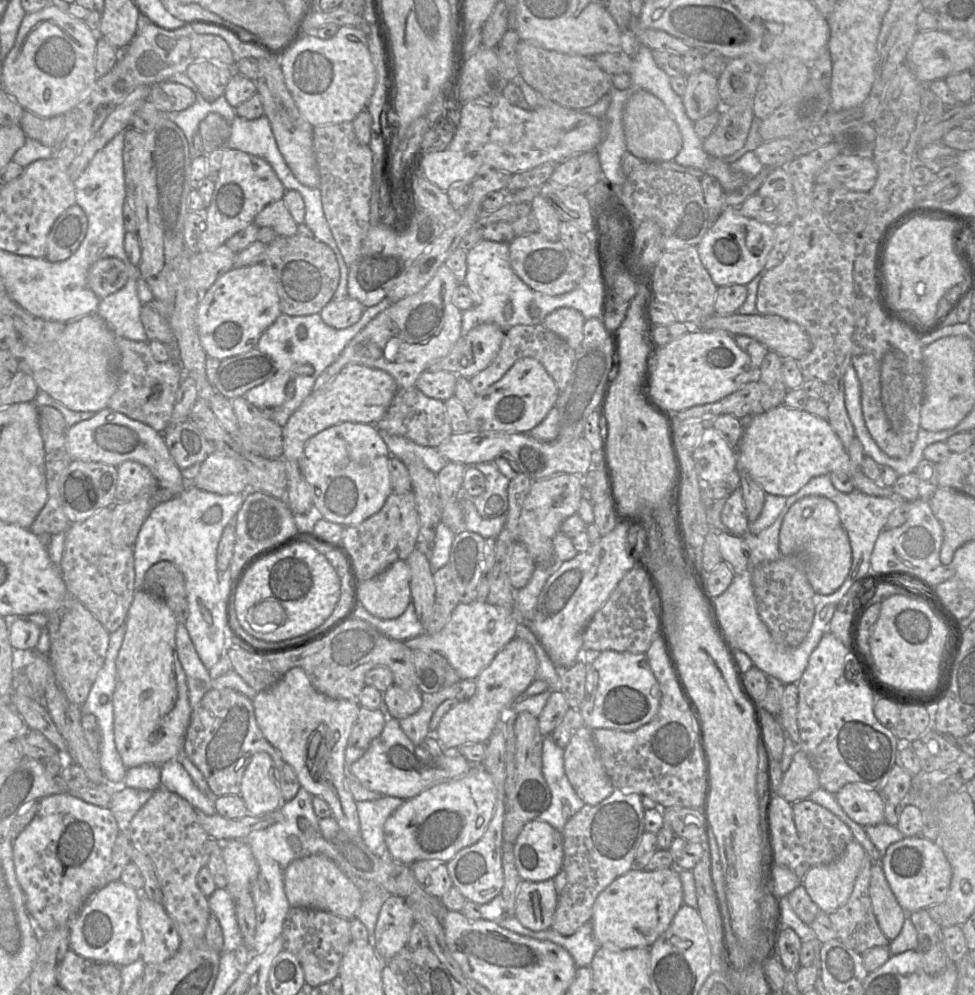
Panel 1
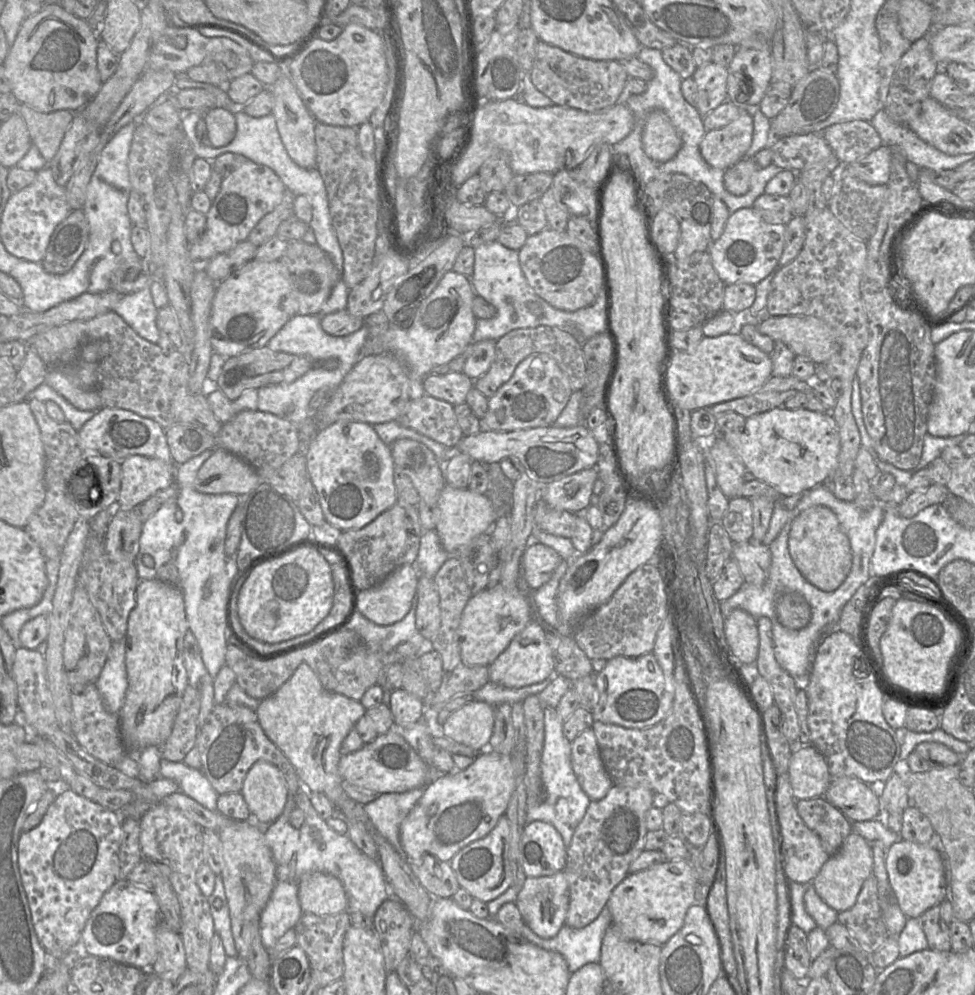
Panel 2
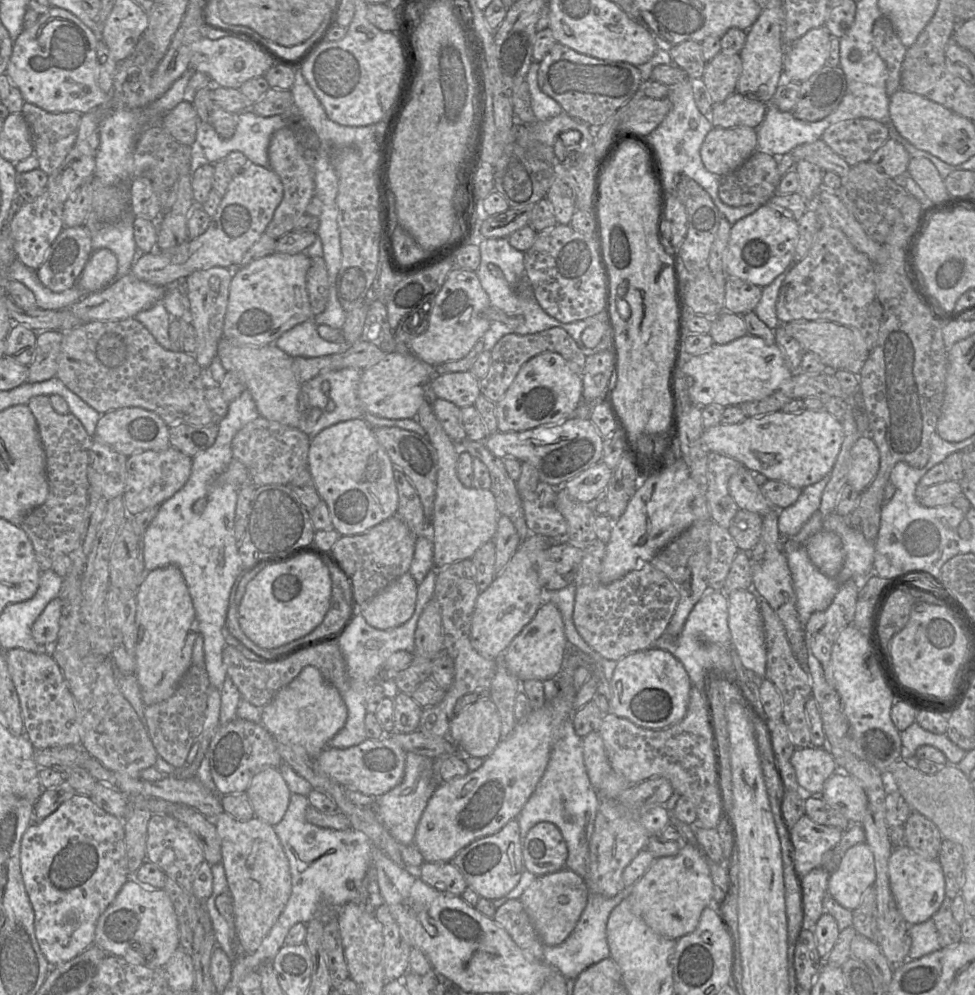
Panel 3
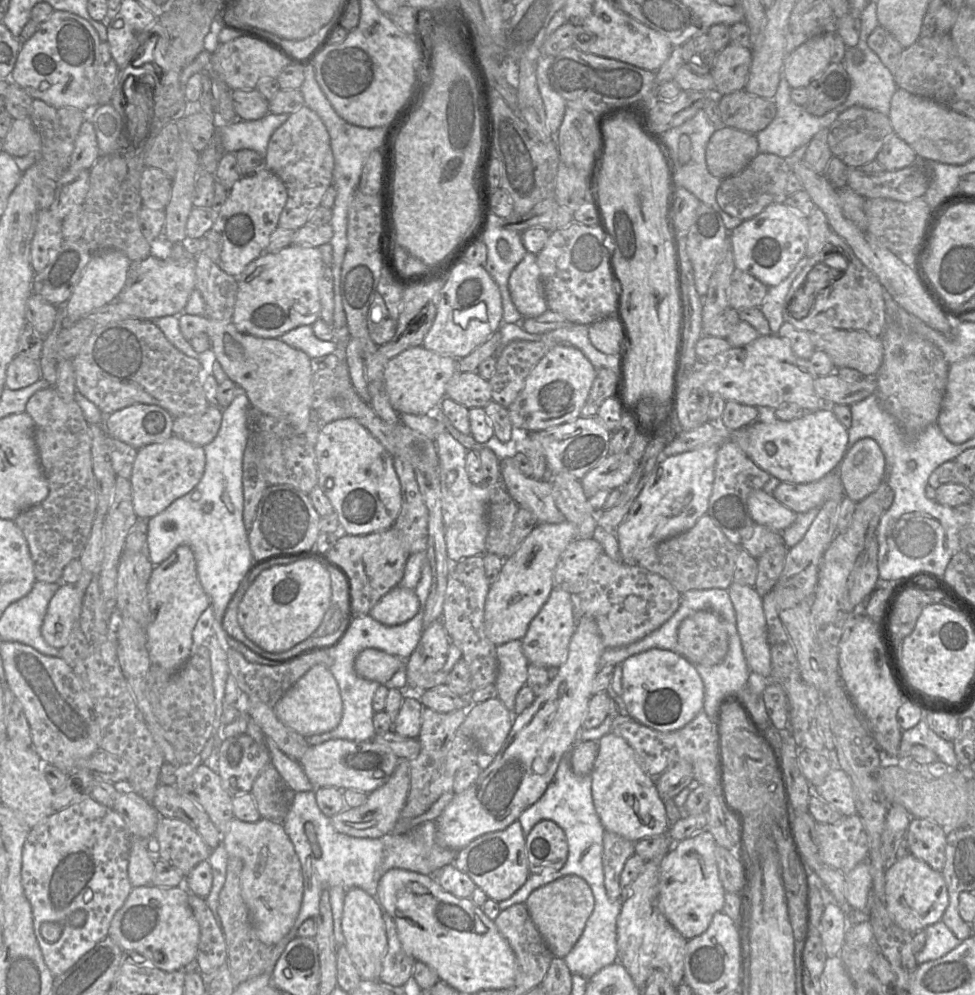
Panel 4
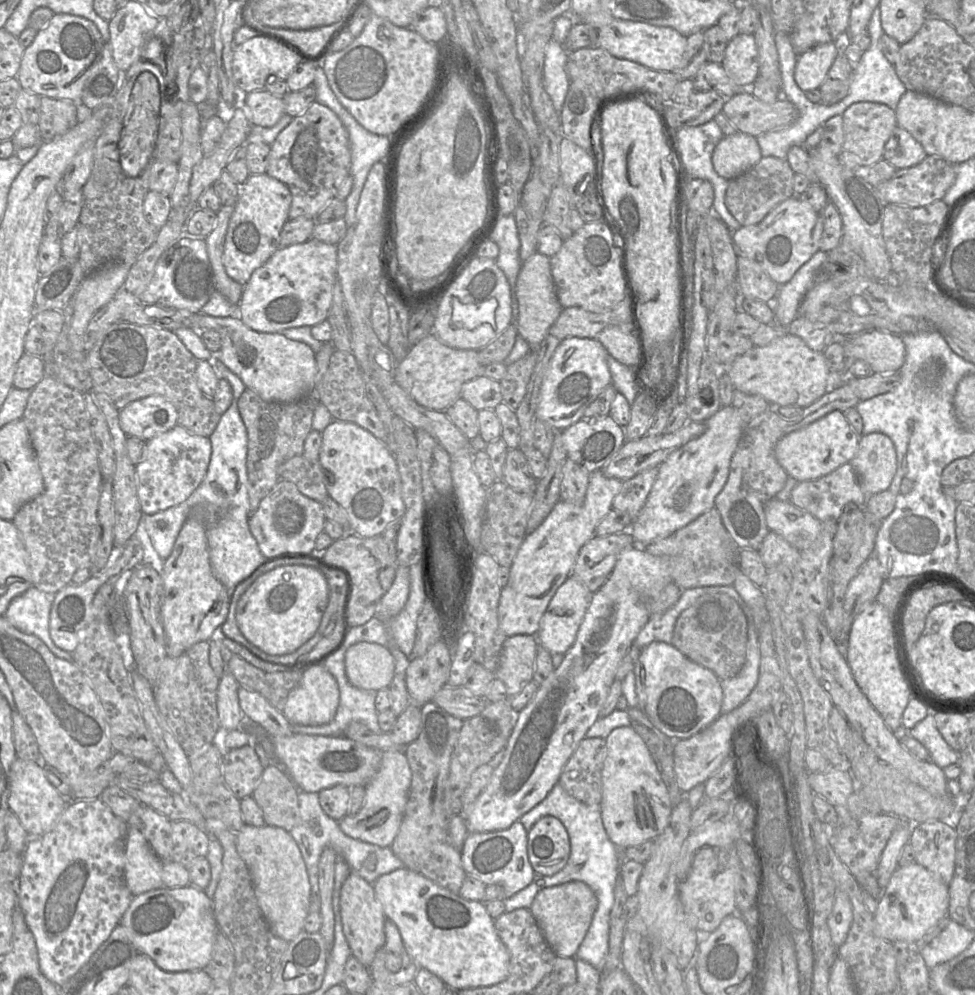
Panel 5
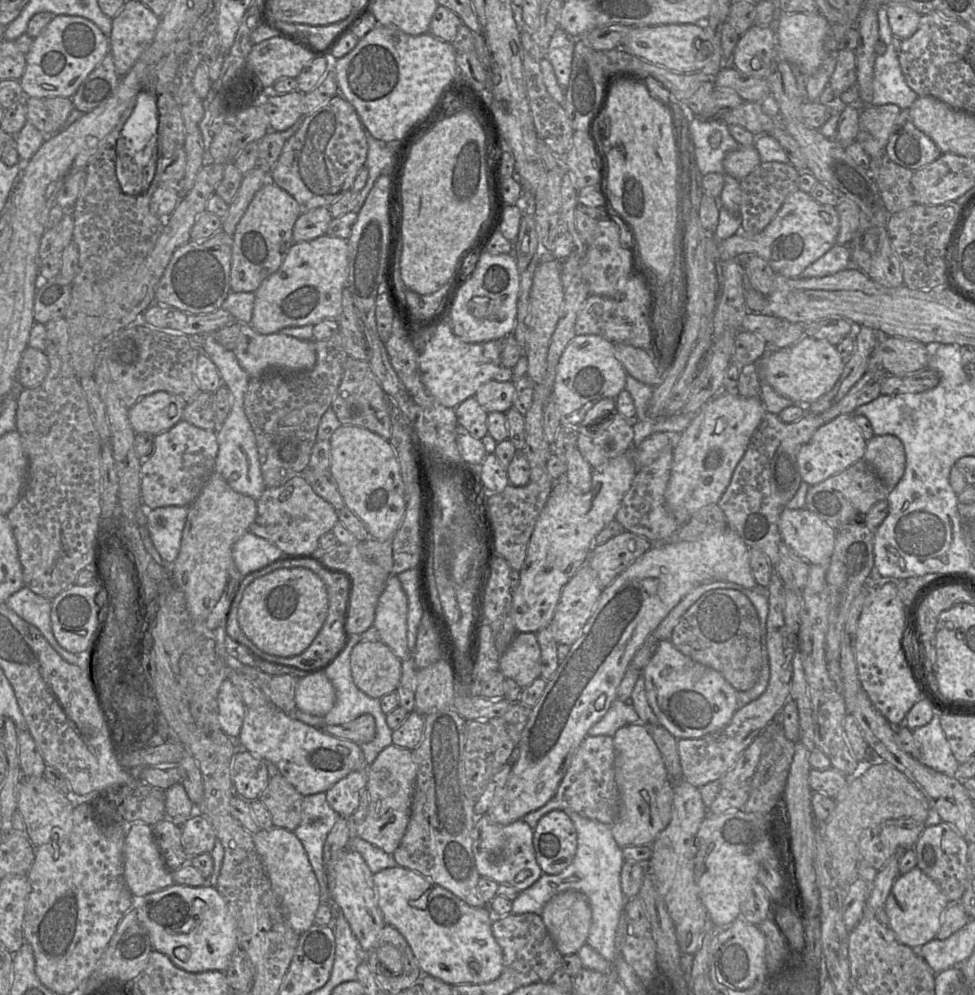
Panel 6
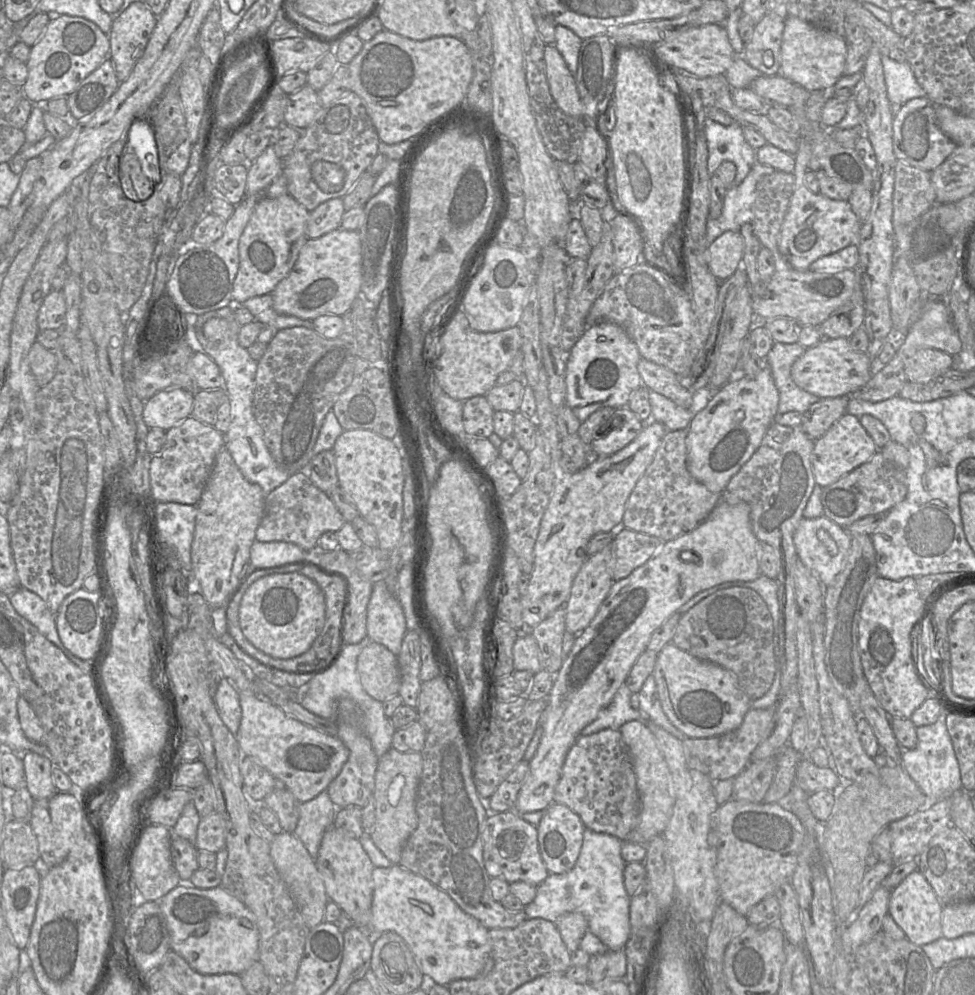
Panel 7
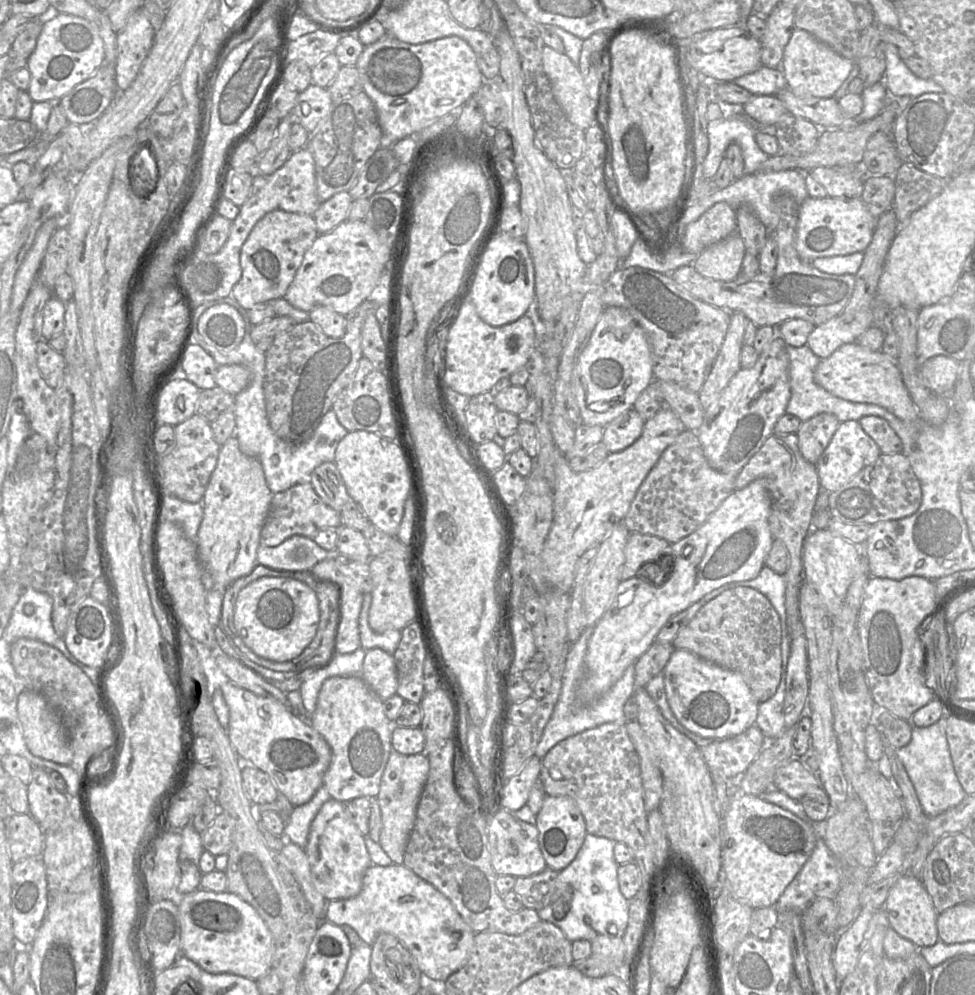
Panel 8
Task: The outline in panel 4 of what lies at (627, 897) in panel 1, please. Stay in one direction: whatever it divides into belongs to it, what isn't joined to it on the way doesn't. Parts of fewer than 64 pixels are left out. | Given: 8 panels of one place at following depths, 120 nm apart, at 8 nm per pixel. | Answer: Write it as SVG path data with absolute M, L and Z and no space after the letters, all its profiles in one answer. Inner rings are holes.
M703 829L690 838L674 843L670 851L659 860L659 908L687 940L704 933L713 915L722 911L724 906L726 891L719 878L716 846L712 834Z

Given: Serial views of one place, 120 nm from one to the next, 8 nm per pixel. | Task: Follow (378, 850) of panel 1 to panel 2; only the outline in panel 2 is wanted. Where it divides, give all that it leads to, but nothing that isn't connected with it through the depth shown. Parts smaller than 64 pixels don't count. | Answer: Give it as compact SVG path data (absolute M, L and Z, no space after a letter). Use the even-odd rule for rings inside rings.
M426 786L402 793L383 793L374 801L365 804L364 810L375 829L386 838L403 860L408 860L400 841L400 826Z

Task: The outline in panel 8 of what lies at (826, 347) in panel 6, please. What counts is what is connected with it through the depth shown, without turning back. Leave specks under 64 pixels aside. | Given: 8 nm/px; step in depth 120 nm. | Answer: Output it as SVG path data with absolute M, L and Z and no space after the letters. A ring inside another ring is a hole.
M856 342L845 343L829 357L820 359L814 371L814 380L834 396L844 400L882 406L909 423L919 420L918 411L904 385L897 361L881 351L868 350Z

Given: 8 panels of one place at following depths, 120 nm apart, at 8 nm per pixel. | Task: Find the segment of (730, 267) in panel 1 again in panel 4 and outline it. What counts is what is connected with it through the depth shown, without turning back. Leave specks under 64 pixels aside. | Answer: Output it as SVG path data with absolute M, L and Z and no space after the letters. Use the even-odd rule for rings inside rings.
M785 203L770 204L730 232L735 268L754 276L768 287L782 282L806 254L808 217Z

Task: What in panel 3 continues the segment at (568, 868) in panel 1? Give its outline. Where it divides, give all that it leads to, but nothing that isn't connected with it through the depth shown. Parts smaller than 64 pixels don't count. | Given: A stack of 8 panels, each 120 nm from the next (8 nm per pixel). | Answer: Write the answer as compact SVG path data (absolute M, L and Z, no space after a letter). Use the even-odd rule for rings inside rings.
M662 776L652 777L633 784L615 798L600 798L594 829L589 842L589 864L584 882L589 892L605 897L615 896L625 890L622 873L625 867L644 850L650 834L641 823L641 816L651 807L665 803L674 789Z

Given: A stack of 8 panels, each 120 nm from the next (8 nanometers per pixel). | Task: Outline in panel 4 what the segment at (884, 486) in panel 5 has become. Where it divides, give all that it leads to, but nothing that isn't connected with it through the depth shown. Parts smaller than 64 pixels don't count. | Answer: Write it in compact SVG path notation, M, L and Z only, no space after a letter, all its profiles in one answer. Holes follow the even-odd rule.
M870 437L858 440L838 465L845 495L860 502L886 481L886 460L879 444Z

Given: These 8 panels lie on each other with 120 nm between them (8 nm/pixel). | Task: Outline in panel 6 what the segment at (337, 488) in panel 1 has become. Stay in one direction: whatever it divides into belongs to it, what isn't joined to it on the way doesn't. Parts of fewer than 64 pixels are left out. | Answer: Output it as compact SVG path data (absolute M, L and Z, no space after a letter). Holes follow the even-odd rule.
M342 424L330 440L329 471L346 507L365 524L370 538L385 541L398 529L405 513L404 482L389 440L356 425Z

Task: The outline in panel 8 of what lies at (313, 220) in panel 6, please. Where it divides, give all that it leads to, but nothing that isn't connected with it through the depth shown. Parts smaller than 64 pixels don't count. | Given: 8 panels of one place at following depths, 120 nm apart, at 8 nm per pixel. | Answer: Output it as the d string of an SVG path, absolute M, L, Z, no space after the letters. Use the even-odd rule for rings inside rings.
M341 191L321 202L312 214L319 233L331 231L348 217L353 199L348 191Z

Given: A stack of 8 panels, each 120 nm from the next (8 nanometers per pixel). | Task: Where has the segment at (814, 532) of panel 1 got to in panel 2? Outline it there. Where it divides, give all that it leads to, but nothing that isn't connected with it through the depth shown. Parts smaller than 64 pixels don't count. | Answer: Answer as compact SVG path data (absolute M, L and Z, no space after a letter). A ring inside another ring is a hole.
M813 506L792 521L789 552L800 573L824 592L835 591L846 579L852 564L848 538L842 532L836 515L825 506Z

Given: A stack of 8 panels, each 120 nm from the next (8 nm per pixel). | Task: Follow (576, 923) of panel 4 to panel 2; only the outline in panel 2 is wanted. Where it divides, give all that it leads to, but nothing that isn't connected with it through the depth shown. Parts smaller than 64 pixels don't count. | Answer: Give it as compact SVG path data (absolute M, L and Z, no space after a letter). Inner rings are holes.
M563 871L550 876L526 877L515 901L526 925L542 938L552 938L565 925L569 886Z

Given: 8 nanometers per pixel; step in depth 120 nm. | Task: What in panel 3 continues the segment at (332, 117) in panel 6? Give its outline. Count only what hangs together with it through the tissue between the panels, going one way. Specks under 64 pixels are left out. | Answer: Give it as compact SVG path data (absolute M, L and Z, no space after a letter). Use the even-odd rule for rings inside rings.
M304 121L289 123L275 131L270 138L268 146L270 167L280 177L283 185L283 198L264 232L273 239L292 231L295 222L305 214L308 203L315 195L314 170L307 162L304 150L318 150L319 146L320 140L317 134Z

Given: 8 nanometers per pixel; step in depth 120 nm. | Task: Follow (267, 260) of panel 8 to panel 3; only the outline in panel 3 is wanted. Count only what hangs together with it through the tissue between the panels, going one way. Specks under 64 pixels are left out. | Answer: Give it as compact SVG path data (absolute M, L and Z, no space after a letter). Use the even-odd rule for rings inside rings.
M249 163L244 172L231 180L215 215L211 217L210 224L202 235L163 251L159 248L149 253L139 251L130 272L149 284L166 286L183 284L197 270L207 270L215 266L238 269L245 253L265 232L282 198L283 185L274 170Z

